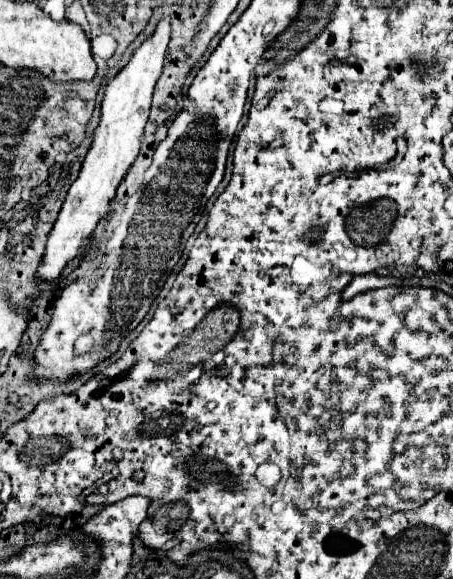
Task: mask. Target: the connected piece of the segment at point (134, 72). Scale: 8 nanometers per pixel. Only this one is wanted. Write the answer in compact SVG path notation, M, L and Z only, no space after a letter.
M163 16L157 22L155 32L147 36L147 40L133 52L129 62L113 78L109 78L105 88L105 98L101 104L99 126L93 136L93 144L83 160L79 178L71 184L65 204L59 212L59 218L49 234L47 250L37 270L37 276L41 280L49 280L49 282L55 280L61 274L61 270L69 264L69 260L77 256L77 250L83 244L89 250L91 246L89 240L93 236L95 226L99 224L101 218L107 216L109 200L115 196L119 182L123 180L123 176L127 174L127 170L131 168L131 164L135 162L139 154L143 128L149 118L153 88L163 70L169 36L171 36L171 22L169 22L169 16Z

